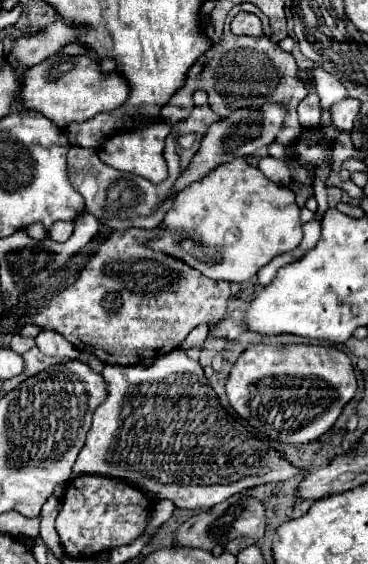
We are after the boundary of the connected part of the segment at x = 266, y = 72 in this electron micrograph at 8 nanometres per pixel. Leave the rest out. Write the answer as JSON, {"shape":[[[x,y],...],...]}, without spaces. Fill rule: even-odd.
{"shape":[[[224,28],[224,38],[220,44],[214,44],[204,56],[196,60],[196,64],[190,68],[186,76],[184,86],[162,108],[162,118],[168,122],[188,118],[194,108],[192,94],[200,88],[208,94],[210,106],[220,118],[226,118],[234,110],[244,108],[252,102],[288,104],[288,110],[294,118],[298,102],[308,94],[304,82],[298,78],[298,66],[290,52],[284,52],[276,42],[272,42],[266,36],[248,38],[246,44],[246,36],[236,36],[230,32],[230,28]]]}

